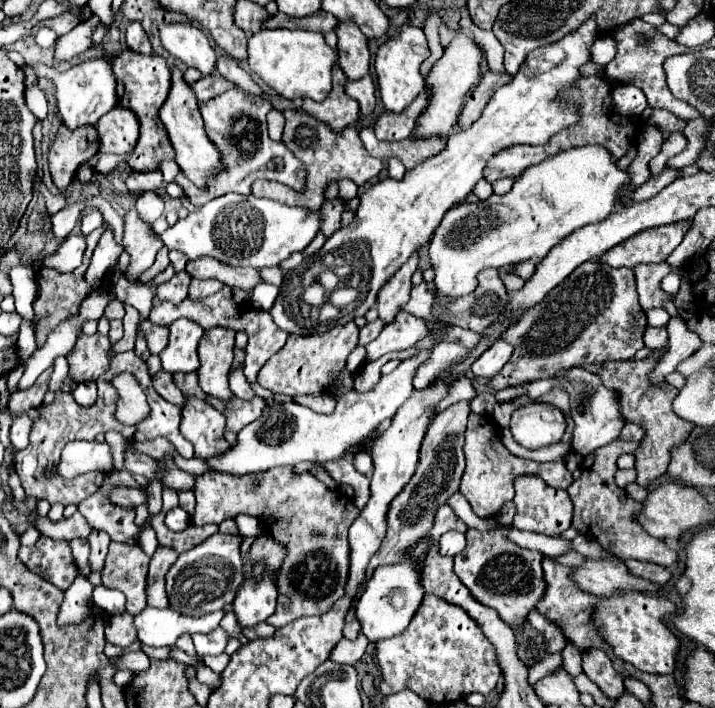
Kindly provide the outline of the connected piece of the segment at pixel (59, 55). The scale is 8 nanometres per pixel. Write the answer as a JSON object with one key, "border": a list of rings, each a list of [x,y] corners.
{"border":[[[92,16],[88,18],[86,22],[80,22],[72,32],[64,34],[58,38],[56,46],[54,46],[54,60],[56,64],[60,62],[68,62],[72,60],[76,54],[82,54],[86,52],[92,42],[90,42],[90,36],[92,36],[92,30],[100,24],[100,18],[98,16]]]}

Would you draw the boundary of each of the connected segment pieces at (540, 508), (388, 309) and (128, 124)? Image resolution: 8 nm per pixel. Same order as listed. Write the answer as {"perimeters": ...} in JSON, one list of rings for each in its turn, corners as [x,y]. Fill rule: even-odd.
{"perimeters":[[[[522,476],[514,482],[514,488],[516,488],[516,496],[514,496],[516,514],[514,514],[512,524],[518,530],[532,530],[532,532],[540,532],[546,536],[558,536],[570,528],[572,502],[566,490],[556,490],[548,486],[544,480],[540,480],[538,476]]],[[[414,252],[410,260],[380,288],[376,306],[380,318],[386,320],[386,324],[396,316],[400,306],[406,304],[406,300],[410,298],[410,288],[412,288],[410,276],[416,268],[418,268],[418,252]]],[[[114,106],[96,122],[96,132],[100,152],[116,156],[130,154],[138,140],[138,118],[134,118],[132,112],[126,112],[126,108]]]]}

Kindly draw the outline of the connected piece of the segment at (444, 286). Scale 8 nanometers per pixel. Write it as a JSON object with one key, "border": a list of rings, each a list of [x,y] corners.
{"border":[[[580,146],[564,150],[540,164],[526,168],[514,180],[510,192],[502,196],[492,194],[484,202],[470,202],[452,208],[436,228],[430,244],[430,264],[436,270],[434,284],[438,290],[438,302],[448,304],[458,296],[470,294],[478,284],[478,272],[484,268],[506,268],[522,260],[542,260],[552,246],[562,242],[562,238],[574,230],[604,220],[612,212],[618,188],[622,188],[622,184],[630,184],[628,172],[616,166],[616,160],[606,152],[606,148]]]}

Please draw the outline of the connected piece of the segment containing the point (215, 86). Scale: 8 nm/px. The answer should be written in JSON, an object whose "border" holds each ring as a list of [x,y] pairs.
{"border":[[[214,72],[210,76],[202,76],[196,84],[192,84],[192,88],[194,88],[198,102],[202,102],[202,100],[210,100],[212,96],[218,96],[218,94],[234,88],[234,84],[230,84],[230,80],[226,80],[218,72]]]}

